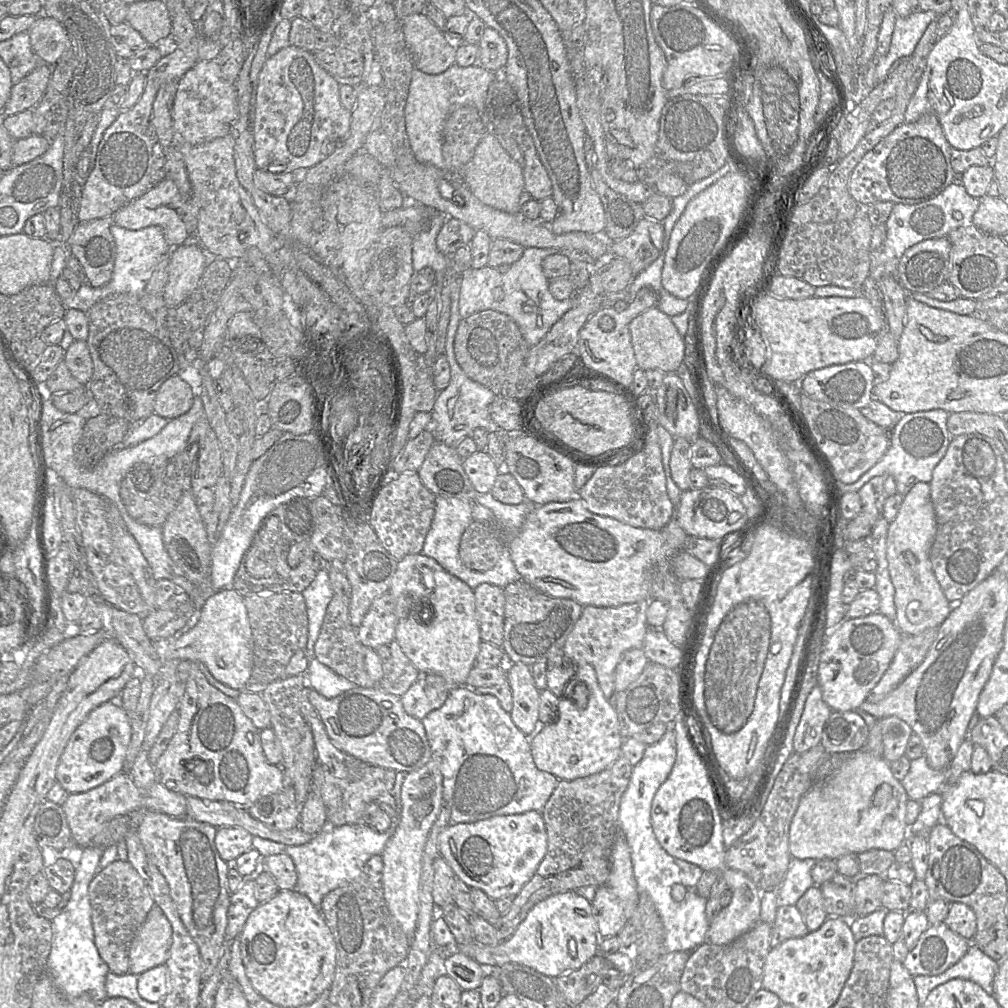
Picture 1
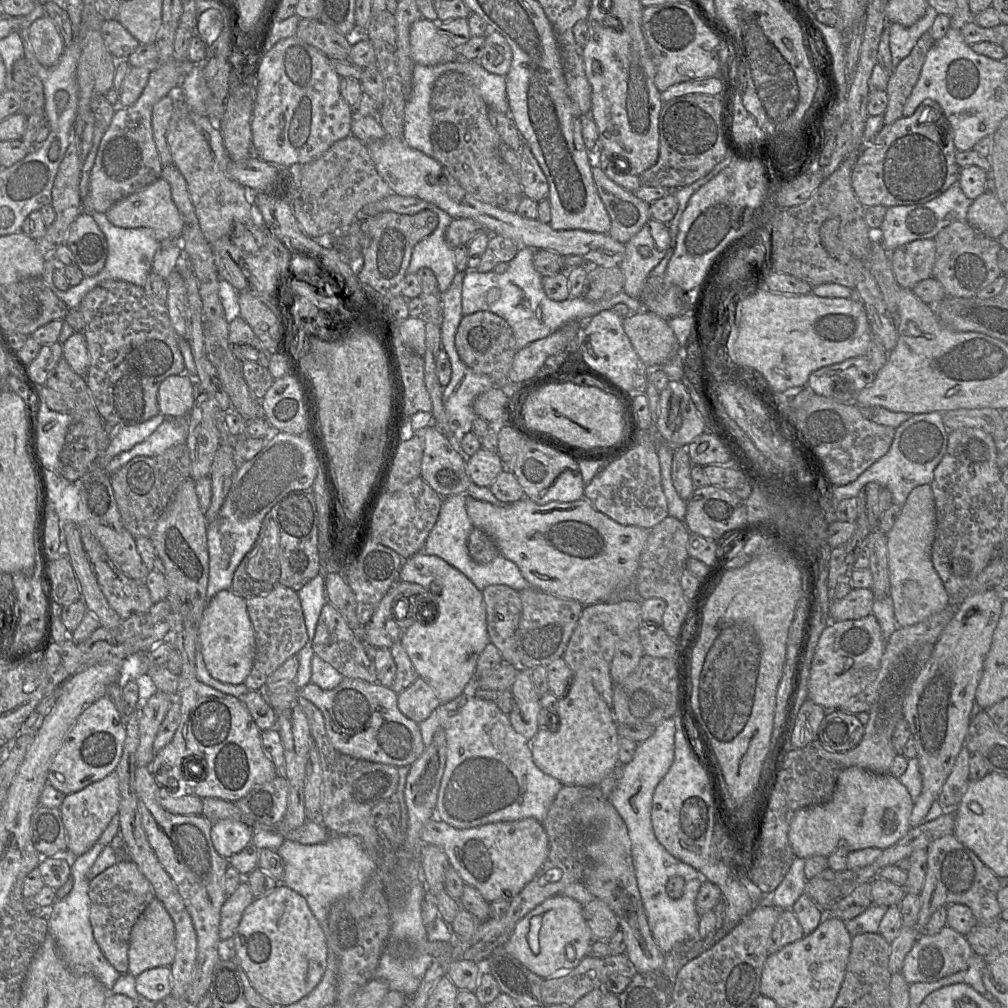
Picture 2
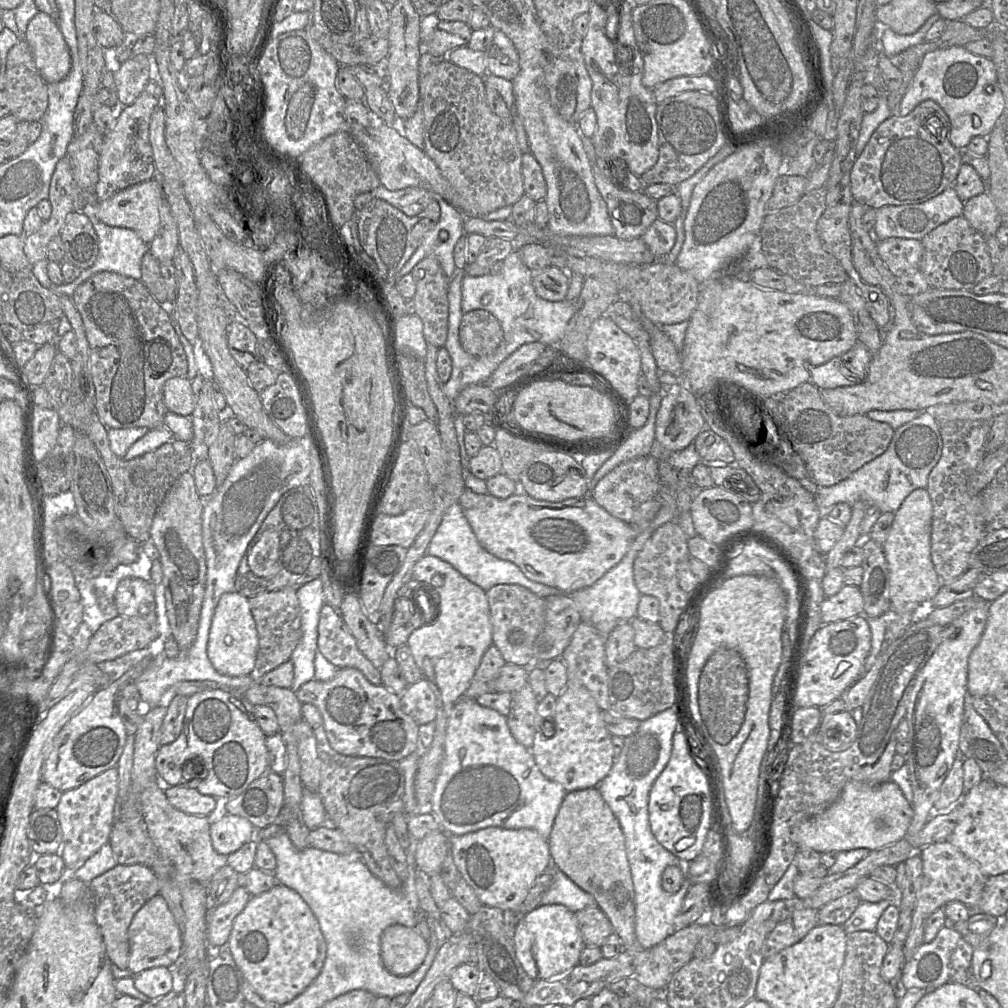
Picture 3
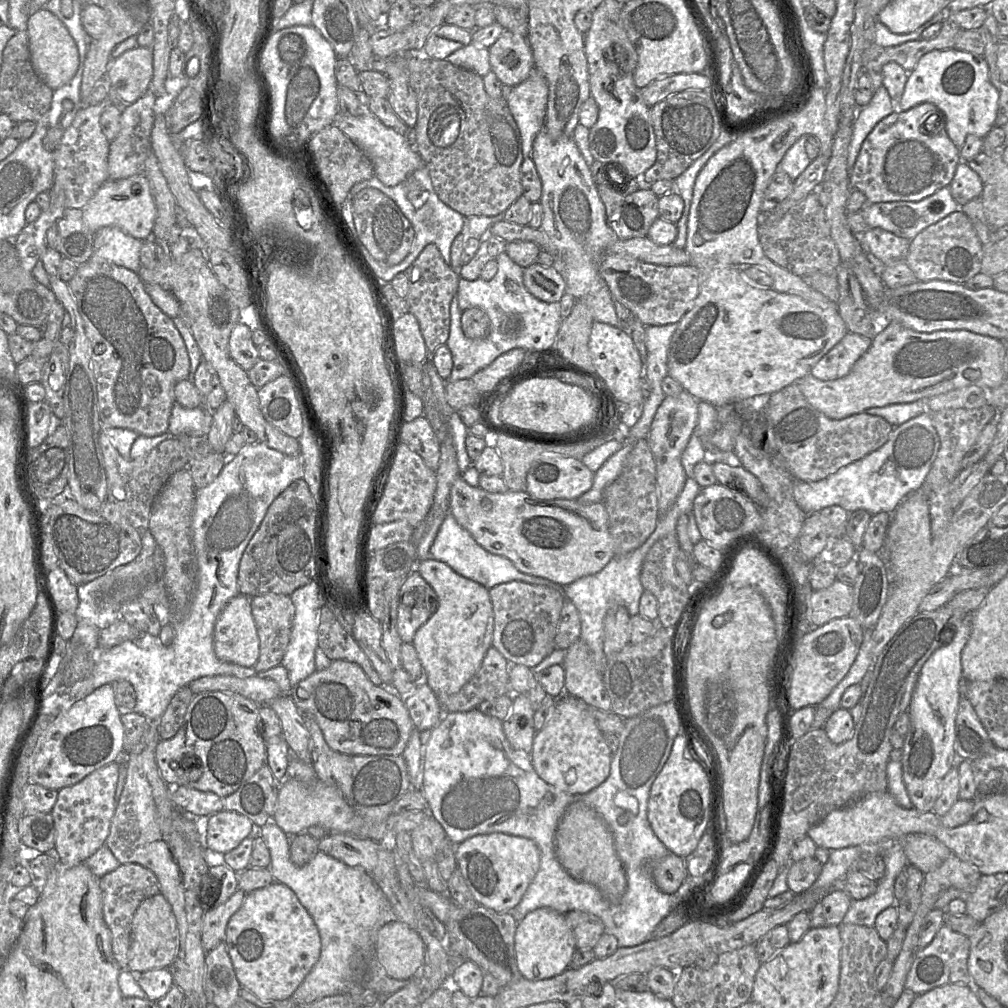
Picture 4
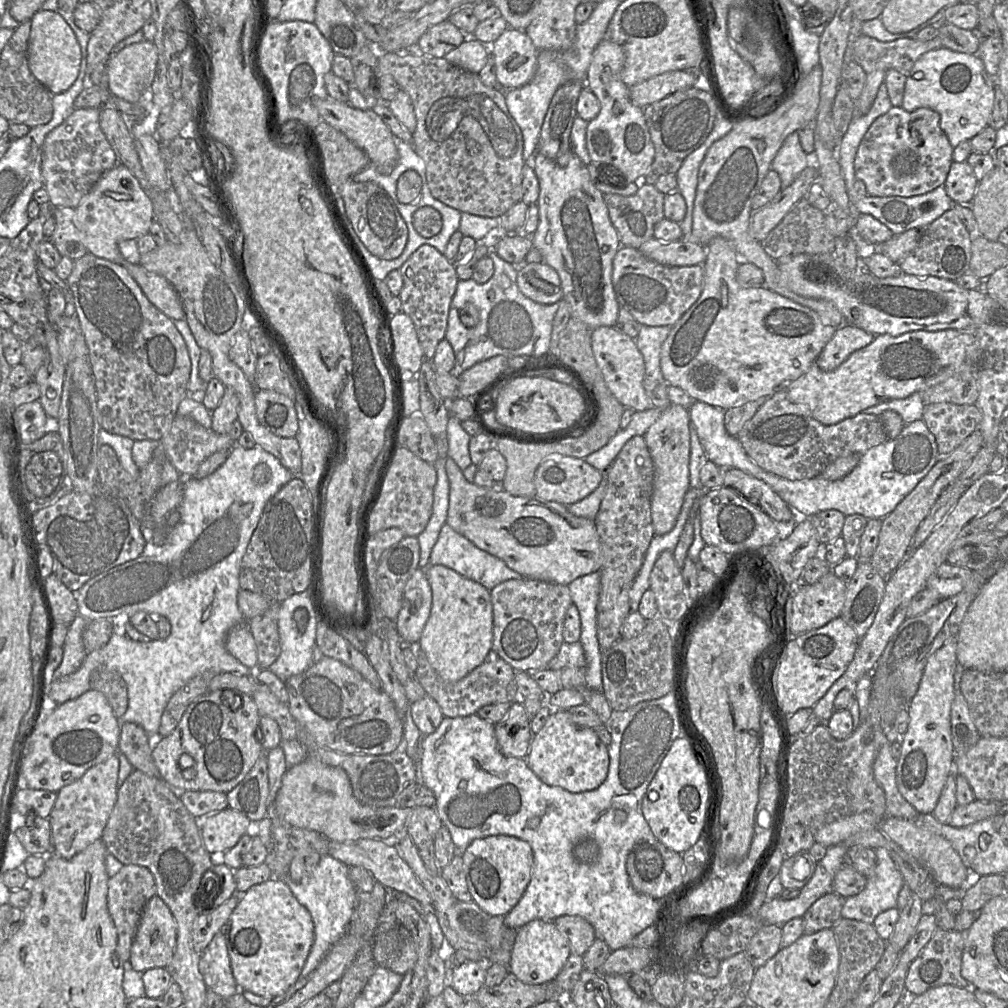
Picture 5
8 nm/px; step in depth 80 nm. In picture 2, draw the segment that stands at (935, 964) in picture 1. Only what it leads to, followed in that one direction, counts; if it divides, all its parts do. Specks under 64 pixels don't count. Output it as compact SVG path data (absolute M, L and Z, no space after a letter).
M946 925L939 933L934 935L921 933L905 957L901 973L909 984L935 982L966 969L974 954L970 944L965 939L965 935Z

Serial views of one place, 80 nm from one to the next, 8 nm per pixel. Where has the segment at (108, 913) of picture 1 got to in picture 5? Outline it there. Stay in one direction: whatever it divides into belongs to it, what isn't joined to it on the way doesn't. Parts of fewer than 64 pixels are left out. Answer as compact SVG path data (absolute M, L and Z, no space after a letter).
M124 865L121 870L108 880L108 910L115 923L118 933L118 954L122 961L129 961L132 944L149 900L157 895L157 887L153 874L141 865Z

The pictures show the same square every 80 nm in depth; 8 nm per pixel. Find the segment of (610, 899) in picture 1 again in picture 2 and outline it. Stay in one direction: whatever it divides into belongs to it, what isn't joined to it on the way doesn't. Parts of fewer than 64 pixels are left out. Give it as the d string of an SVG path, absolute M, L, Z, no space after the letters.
M594 898L585 905L583 915L591 930L593 942L609 941L620 929L616 915L600 899Z

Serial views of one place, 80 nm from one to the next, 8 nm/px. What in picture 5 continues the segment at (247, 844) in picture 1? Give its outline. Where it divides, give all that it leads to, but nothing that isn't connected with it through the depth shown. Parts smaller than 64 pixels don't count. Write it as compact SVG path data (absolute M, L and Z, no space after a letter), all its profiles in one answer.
M229 807L195 818L203 818L200 832L209 853L226 852L234 847L247 833L251 821L242 812Z

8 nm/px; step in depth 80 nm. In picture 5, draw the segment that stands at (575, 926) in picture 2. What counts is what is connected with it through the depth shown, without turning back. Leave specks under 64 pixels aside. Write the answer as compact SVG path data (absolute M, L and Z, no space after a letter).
M532 920L517 930L508 973L513 974L525 984L549 983L562 970L570 954L567 936L557 929L553 921Z

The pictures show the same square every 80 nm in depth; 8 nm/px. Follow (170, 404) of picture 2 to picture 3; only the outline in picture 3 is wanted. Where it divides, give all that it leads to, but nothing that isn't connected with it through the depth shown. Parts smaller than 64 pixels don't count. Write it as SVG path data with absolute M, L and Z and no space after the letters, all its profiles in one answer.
M174 377L165 382L163 400L168 411L191 416L194 411L194 395L191 380L187 377Z

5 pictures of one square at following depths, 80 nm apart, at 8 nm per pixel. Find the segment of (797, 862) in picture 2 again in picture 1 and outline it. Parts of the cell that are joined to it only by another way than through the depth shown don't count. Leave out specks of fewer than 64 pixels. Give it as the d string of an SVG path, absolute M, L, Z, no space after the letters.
M792 858L785 877L777 890L761 893L760 920L773 925L780 905L795 905L798 899L814 885L811 870L815 859Z

